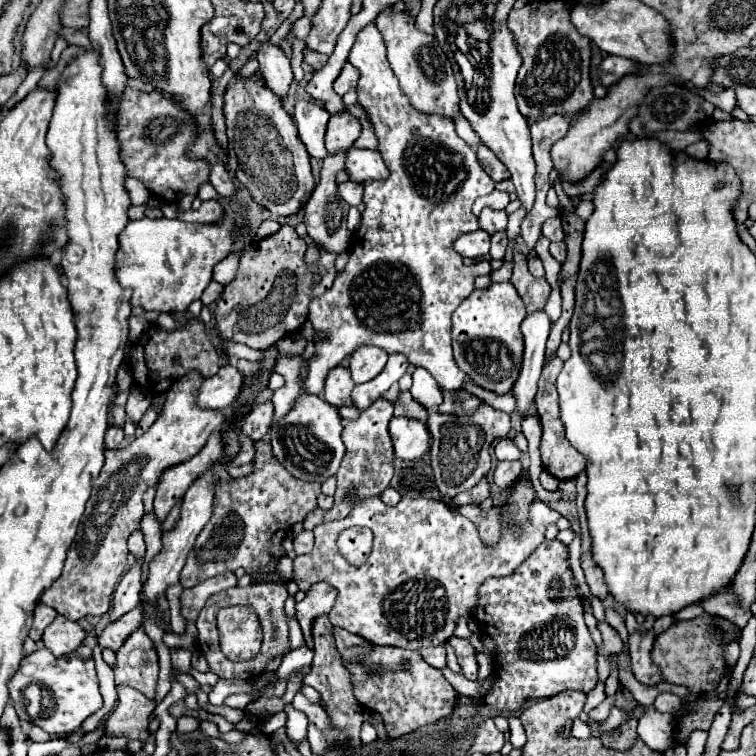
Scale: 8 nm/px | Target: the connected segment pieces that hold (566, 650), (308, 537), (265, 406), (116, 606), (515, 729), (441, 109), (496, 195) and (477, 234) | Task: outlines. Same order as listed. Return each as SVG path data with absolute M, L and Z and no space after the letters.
M544 540L510 576L488 578L478 590L474 620L496 644L494 684L484 702L498 712L516 712L524 702L564 690L588 694L596 682L596 644L584 624L584 608L572 584L568 546Z
M304 530L302 534L298 534L296 538L294 538L294 552L300 556L300 554L308 554L310 550L312 550L312 546L314 546L314 534L312 532L308 532L308 530Z
M262 402L262 404L256 404L252 408L252 412L244 418L242 422L242 432L252 438L254 442L256 440L262 440L272 424L272 414L274 414L274 406L272 402Z
M136 560L134 566L122 576L122 580L114 592L110 622L114 622L116 618L120 618L126 612L140 606L140 574L142 574L142 564Z
M510 718L510 744L512 748L522 748L526 744L526 732L518 718Z
M392 6L384 8L376 20L376 28L384 38L388 50L388 62L400 80L402 92L410 98L412 106L426 114L446 114L454 116L458 112L458 90L452 64L442 52L440 44L432 34L426 34L416 28L416 20L406 12L394 12Z
M494 190L492 194L482 196L482 198L478 198L478 200L474 202L474 206L472 206L472 214L478 216L478 214L482 212L482 208L486 208L486 206L492 208L492 210L504 210L504 208L508 206L508 202L510 202L510 196L508 196L506 192Z
M474 230L468 234L462 234L454 242L454 250L462 258L478 258L478 256L488 256L490 250L490 234L484 230Z

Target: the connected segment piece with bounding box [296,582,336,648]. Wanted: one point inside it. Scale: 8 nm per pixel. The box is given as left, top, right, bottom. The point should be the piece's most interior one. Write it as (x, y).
(321, 598)

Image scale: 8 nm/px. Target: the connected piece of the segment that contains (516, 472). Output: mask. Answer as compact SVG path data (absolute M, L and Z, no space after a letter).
M498 462L494 470L494 482L502 490L508 490L516 484L516 478L522 476L522 464L520 462Z

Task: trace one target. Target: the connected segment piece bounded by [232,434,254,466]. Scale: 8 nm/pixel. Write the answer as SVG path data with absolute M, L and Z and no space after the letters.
M240 434L240 444L242 444L242 450L240 450L238 456L232 460L234 466L248 464L248 462L252 462L252 458L254 458L254 446L252 446L252 442L244 442L244 434Z

